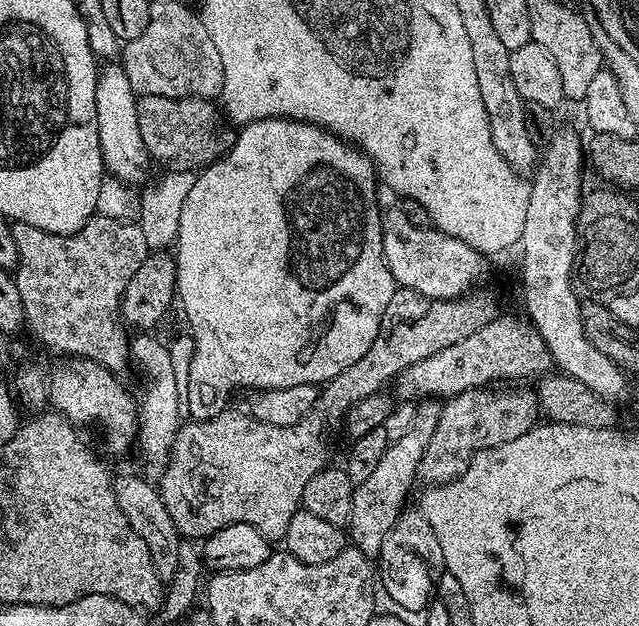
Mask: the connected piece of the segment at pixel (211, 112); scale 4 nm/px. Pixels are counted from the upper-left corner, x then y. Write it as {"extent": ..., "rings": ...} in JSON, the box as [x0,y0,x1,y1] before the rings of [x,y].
{"extent":[136,95,229,171],"rings":[[[140,95],[136,114],[139,116],[139,132],[152,161],[161,164],[166,171],[198,171],[221,156],[226,149],[229,135],[219,125],[221,112],[216,103],[204,98],[173,98]]]}

